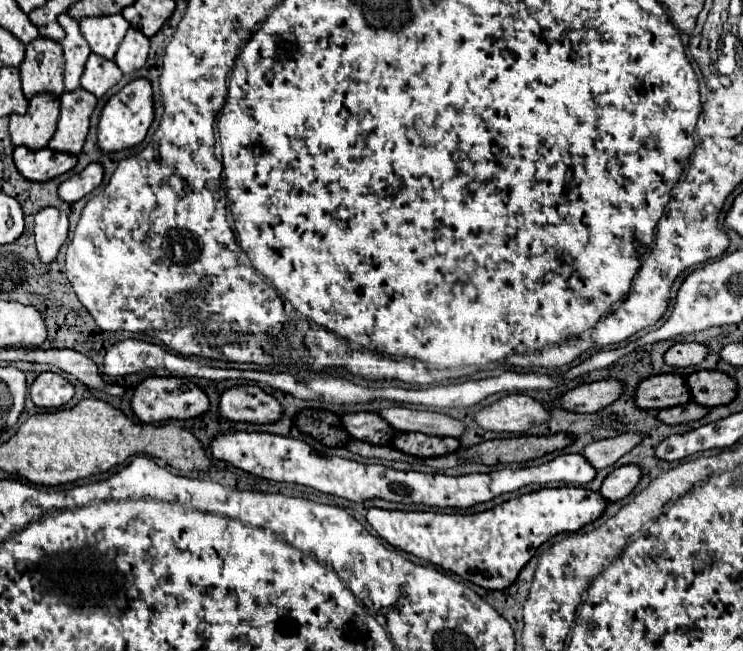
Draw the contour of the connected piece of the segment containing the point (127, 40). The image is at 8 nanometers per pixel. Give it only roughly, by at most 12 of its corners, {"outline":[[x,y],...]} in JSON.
{"outline":[[129,28],[115,54],[123,74],[145,66],[149,38]]}

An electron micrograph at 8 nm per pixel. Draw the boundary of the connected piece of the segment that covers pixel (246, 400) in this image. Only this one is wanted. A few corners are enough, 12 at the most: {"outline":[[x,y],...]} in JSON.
{"outline":[[233,386],[219,398],[221,416],[267,424],[281,404],[259,386]]}

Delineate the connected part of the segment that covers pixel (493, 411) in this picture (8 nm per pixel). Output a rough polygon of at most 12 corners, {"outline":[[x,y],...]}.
{"outline":[[509,394],[475,412],[489,432],[525,434],[549,418],[549,410]]}

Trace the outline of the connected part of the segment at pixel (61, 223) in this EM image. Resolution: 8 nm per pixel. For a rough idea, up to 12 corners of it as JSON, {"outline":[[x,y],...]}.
{"outline":[[43,208],[33,232],[39,260],[51,264],[67,240],[63,210]]}

